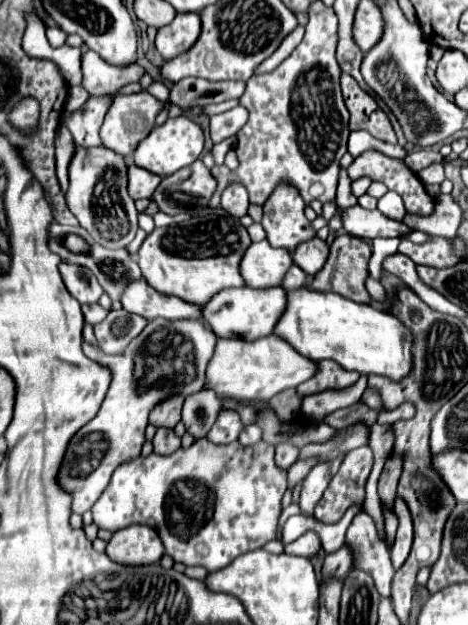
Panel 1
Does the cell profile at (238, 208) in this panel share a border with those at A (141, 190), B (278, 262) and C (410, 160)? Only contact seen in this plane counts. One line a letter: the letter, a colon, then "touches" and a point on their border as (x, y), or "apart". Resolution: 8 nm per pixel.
A: apart
B: apart
C: apart

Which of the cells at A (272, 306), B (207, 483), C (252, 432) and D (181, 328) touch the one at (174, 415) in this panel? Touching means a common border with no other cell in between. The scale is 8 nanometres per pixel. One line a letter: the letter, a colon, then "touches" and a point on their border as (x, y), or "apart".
A: apart
B: apart
C: apart
D: touches (160, 401)

